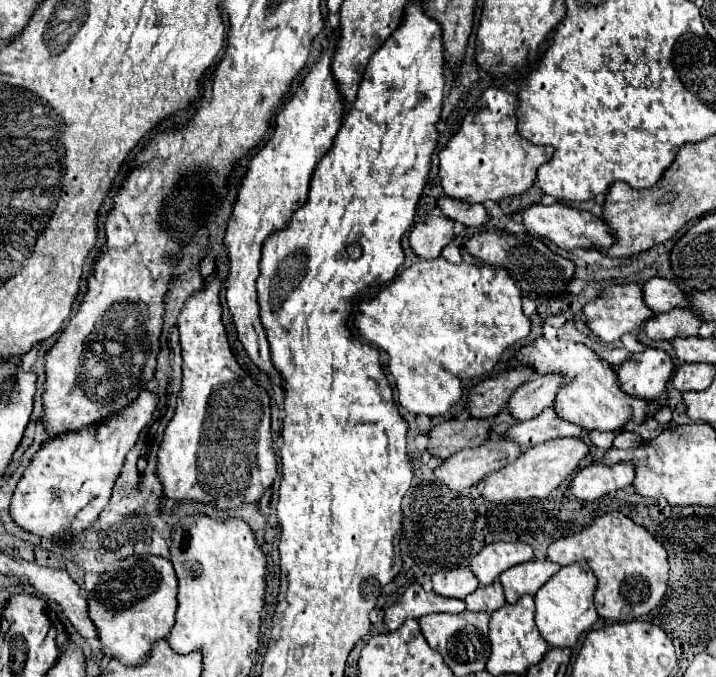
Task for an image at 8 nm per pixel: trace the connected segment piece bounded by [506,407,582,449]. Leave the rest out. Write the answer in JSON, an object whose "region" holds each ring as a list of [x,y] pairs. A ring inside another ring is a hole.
{"region":[[[548,407],[546,411],[542,411],[542,415],[528,419],[528,421],[520,421],[518,425],[514,425],[506,437],[514,439],[516,443],[520,443],[524,449],[544,443],[548,439],[554,437],[580,437],[582,429],[574,427],[572,423],[560,419],[556,415],[556,411],[552,407]]]}

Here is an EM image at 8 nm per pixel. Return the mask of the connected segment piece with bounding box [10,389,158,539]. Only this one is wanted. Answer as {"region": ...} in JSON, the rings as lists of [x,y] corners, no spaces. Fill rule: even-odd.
{"region":[[[144,389],[130,407],[94,425],[96,435],[92,435],[92,439],[88,439],[83,428],[44,441],[14,489],[10,503],[12,519],[26,531],[56,539],[68,539],[74,535],[74,529],[80,533],[90,527],[106,507],[126,453],[134,447],[140,431],[152,419],[156,405],[158,395]]]}

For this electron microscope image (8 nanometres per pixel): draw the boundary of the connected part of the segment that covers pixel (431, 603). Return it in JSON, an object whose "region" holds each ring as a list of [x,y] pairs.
{"region":[[[414,583],[404,591],[404,595],[396,601],[396,605],[386,609],[384,623],[388,625],[390,631],[394,631],[408,617],[420,619],[428,613],[460,613],[464,609],[466,609],[466,603],[462,599],[436,595],[434,591],[424,591],[420,585]]]}

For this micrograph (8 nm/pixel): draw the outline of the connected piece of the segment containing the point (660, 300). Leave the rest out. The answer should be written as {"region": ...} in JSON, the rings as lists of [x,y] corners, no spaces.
{"region":[[[654,277],[644,285],[644,301],[658,315],[682,307],[686,303],[686,297],[674,281],[664,277]]]}

